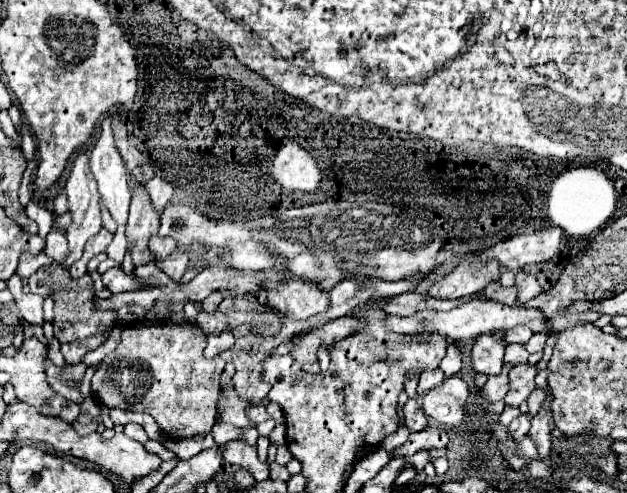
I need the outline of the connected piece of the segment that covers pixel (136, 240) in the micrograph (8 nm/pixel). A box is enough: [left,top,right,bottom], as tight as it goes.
[126,184,160,266]

